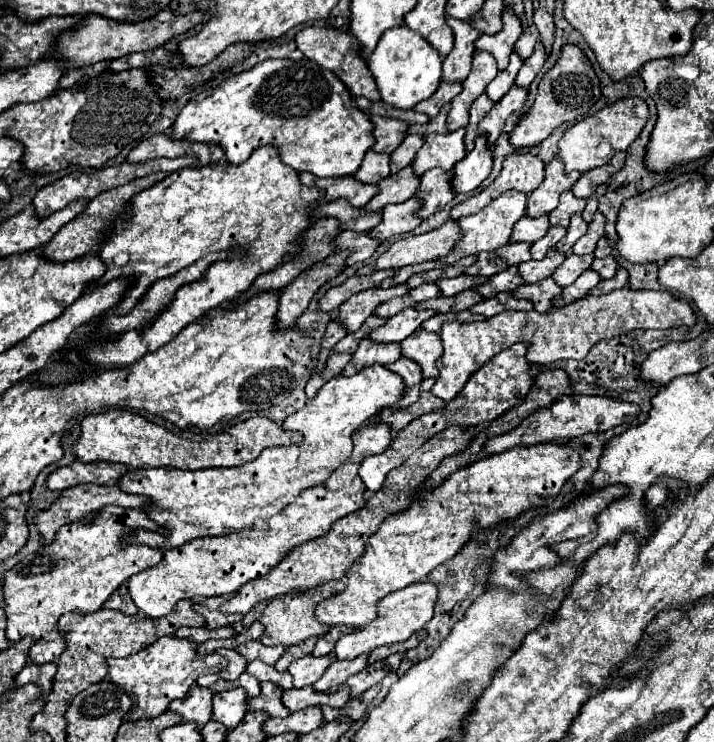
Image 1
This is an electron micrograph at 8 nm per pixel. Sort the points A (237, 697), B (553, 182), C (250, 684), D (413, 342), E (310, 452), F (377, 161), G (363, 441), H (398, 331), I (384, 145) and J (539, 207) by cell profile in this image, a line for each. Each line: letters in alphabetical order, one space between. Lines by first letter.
A
B J
C
D
E
F
G
H
I

